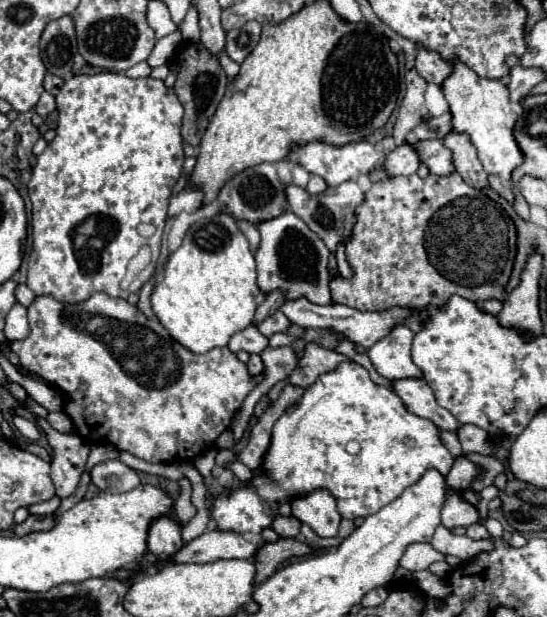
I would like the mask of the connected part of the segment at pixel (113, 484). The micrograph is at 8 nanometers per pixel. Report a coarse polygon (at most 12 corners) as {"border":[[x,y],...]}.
{"border":[[120,460],[100,462],[92,482],[110,494],[140,484],[138,474]]}

